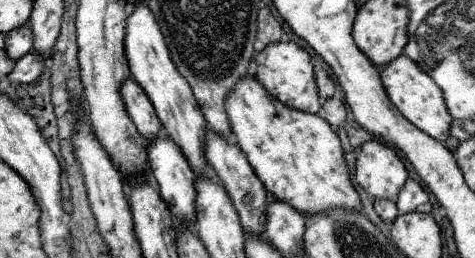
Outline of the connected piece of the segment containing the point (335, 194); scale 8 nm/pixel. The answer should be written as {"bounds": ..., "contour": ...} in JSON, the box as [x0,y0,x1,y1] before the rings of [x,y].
{"bounds":[226,75,361,217],"contour":[[[255,75],[238,82],[230,95],[226,100],[226,111],[232,123],[234,141],[247,156],[253,171],[264,183],[270,197],[288,203],[304,217],[328,210],[361,211],[361,200],[349,178],[341,139],[328,121],[319,117],[318,113],[299,112],[287,107],[277,98],[270,96]]]}

